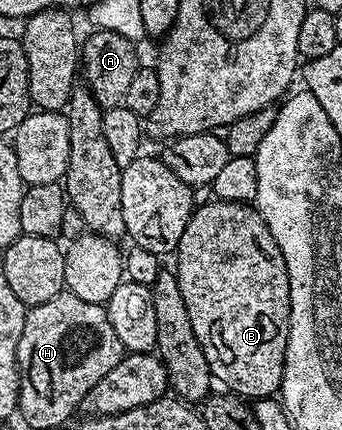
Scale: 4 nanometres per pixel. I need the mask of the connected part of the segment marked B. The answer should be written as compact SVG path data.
M209 201L199 204L193 210L190 221L182 233L182 241L176 246L174 252L174 274L178 281L178 289L182 289L182 301L186 301L186 313L190 313L190 325L194 325L194 337L198 337L198 345L202 345L202 353L206 353L206 361L212 370L213 380L225 383L229 392L243 397L248 401L267 399L275 396L280 390L282 373L284 372L284 358L286 345L290 333L290 277L286 273L286 261L282 257L282 249L278 249L278 241L274 241L274 233L266 225L255 206L246 203L222 203Z

